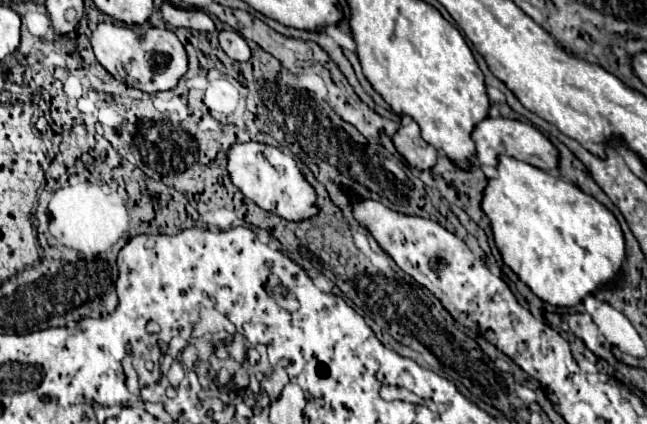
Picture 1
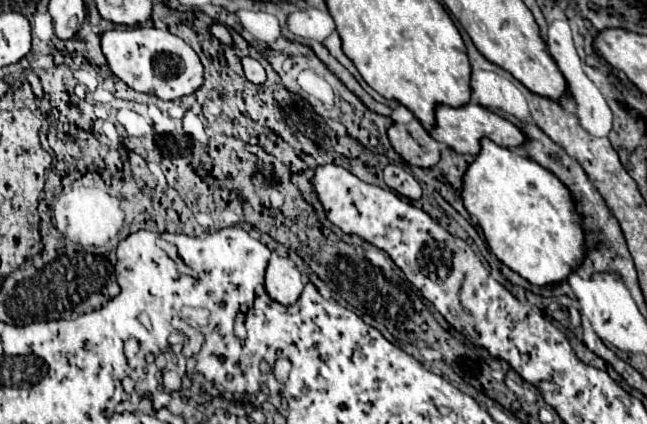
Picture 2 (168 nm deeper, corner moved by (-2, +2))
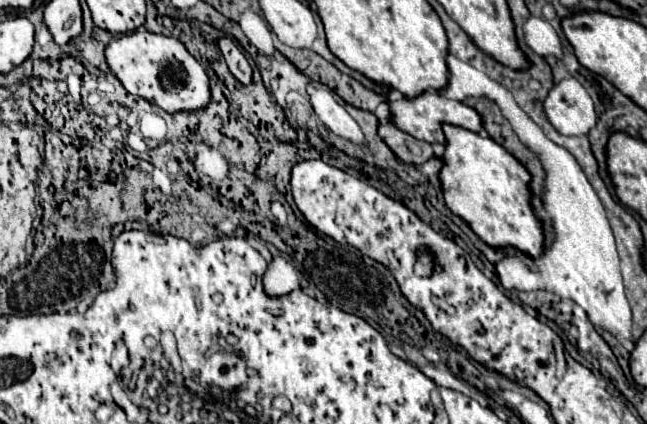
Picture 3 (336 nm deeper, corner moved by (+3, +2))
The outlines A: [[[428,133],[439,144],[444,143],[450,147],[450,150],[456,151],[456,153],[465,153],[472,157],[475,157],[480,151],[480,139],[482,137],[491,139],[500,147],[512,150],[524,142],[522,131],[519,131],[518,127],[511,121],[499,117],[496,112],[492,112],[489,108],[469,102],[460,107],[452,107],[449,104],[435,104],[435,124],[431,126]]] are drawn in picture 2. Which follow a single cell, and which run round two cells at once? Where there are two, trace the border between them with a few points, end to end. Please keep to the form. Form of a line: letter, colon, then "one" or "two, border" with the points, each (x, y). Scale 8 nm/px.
A: one

